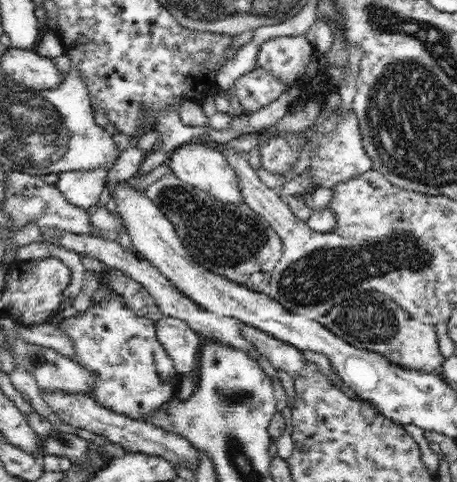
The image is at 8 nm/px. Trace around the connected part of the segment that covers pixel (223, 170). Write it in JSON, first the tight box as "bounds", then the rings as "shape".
{"bounds":[170,141,243,202],"shape":[[[209,141],[191,142],[180,146],[171,158],[170,167],[179,180],[209,193],[211,197],[217,200],[225,202],[243,201],[237,173],[226,156],[223,156],[222,151],[215,145],[211,145]]]}

